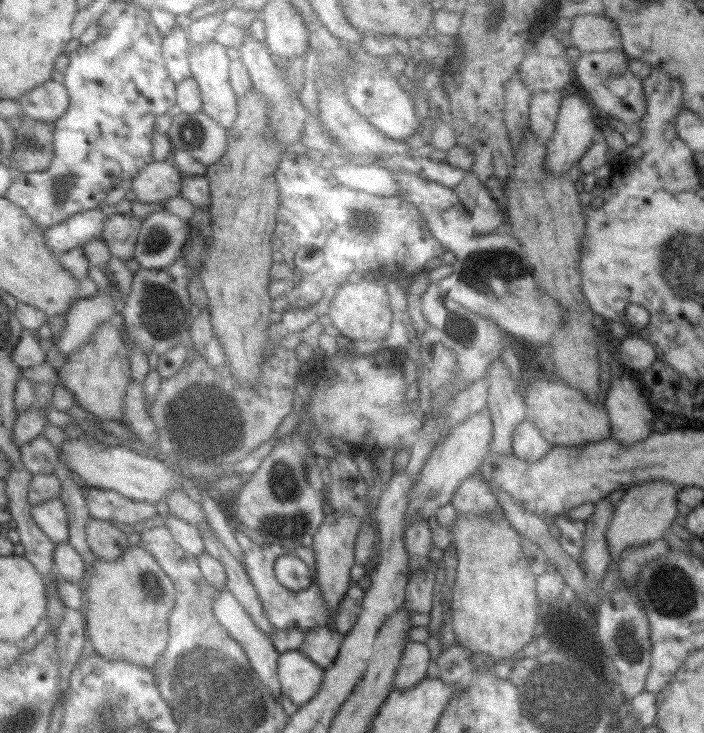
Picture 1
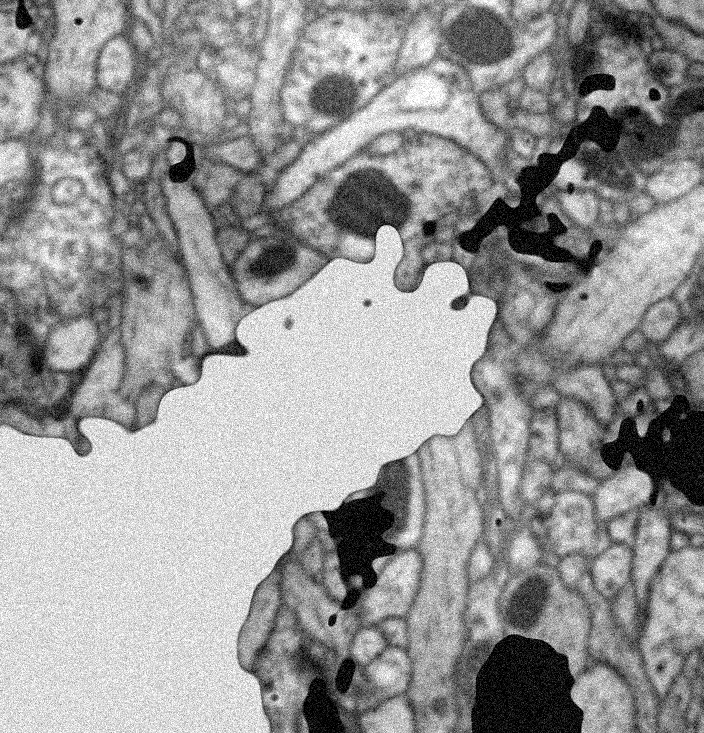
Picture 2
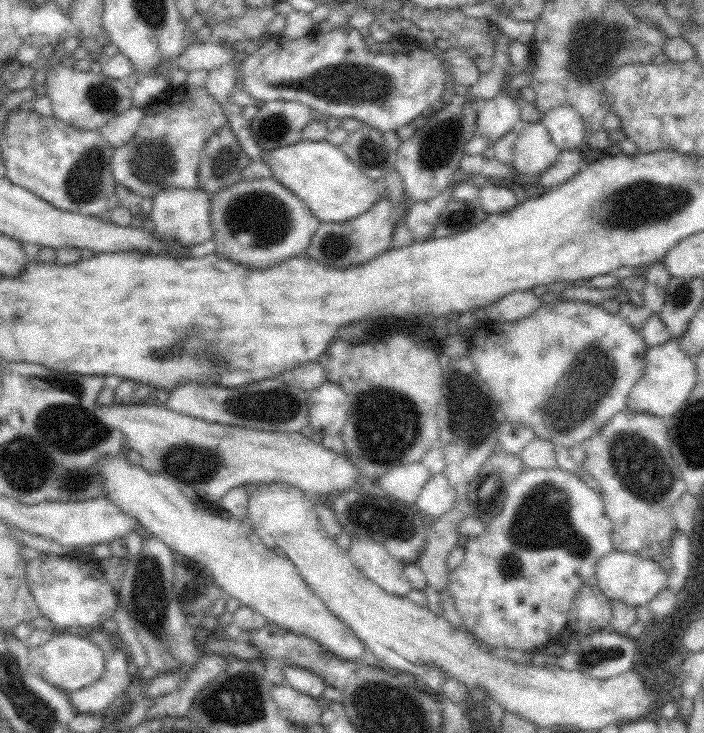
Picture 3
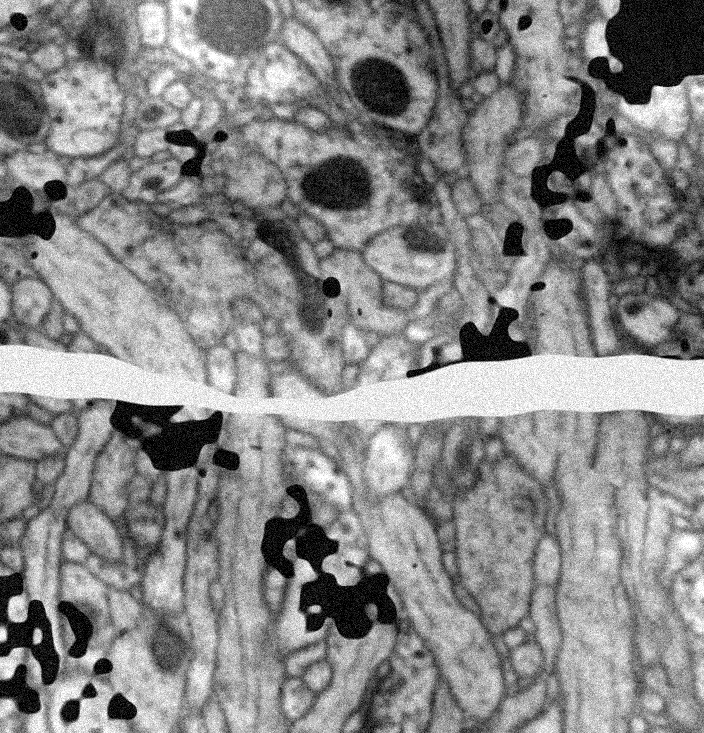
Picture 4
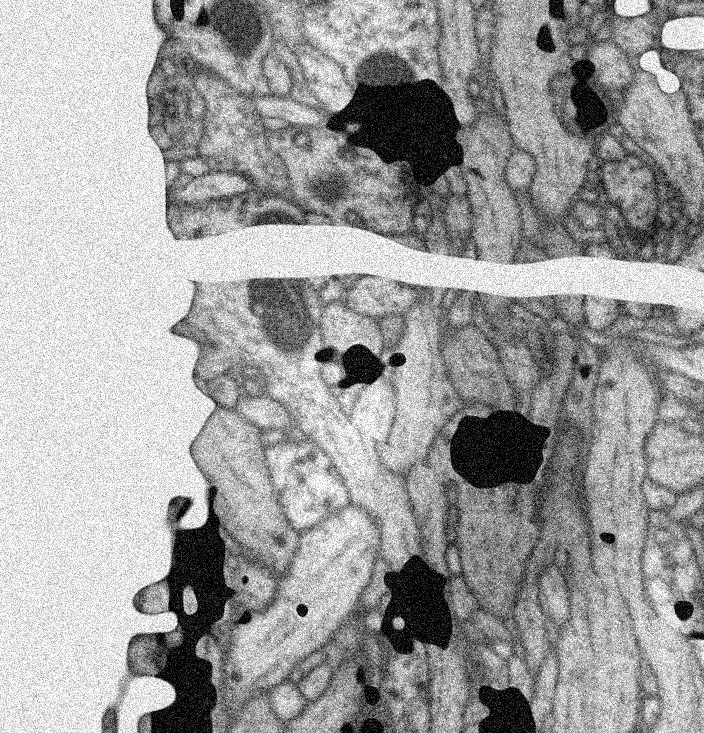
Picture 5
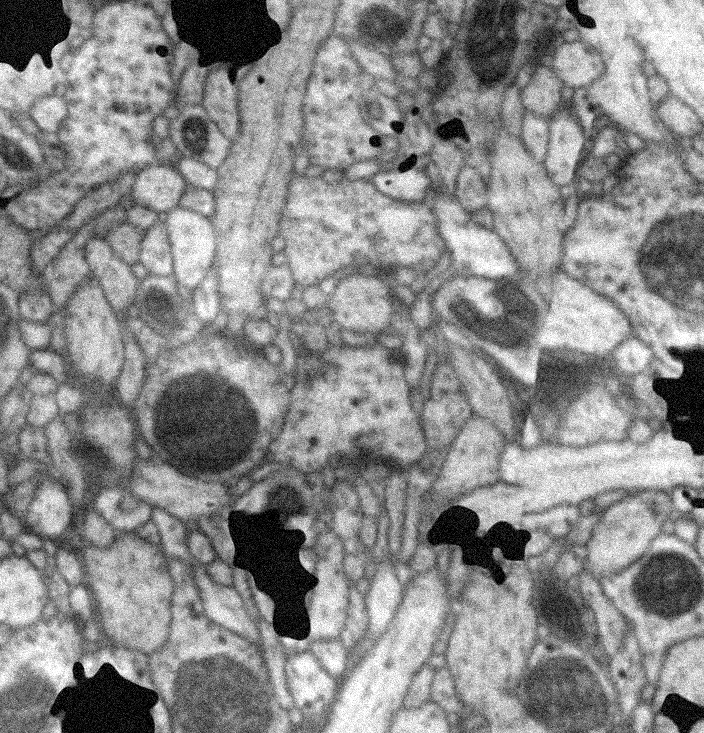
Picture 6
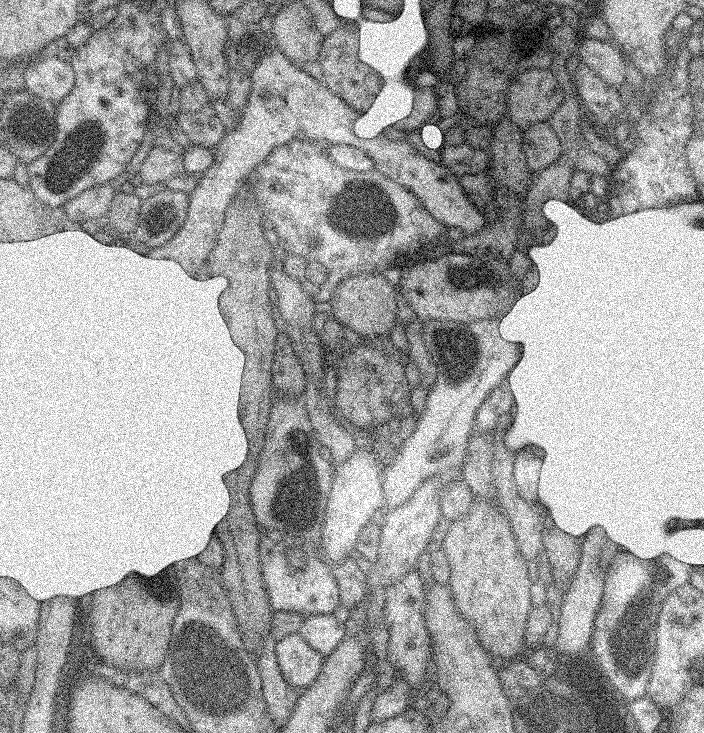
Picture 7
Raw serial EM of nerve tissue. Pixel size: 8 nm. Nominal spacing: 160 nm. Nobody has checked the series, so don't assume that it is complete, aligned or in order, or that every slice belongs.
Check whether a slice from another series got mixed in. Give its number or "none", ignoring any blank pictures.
3

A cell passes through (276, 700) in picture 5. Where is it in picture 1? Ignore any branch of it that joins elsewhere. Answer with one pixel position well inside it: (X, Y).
(299, 677)

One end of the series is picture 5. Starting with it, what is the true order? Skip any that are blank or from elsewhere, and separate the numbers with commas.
5, 4, 2, 7, 1, 6

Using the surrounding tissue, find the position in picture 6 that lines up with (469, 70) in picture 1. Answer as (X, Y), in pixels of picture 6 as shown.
(468, 71)

